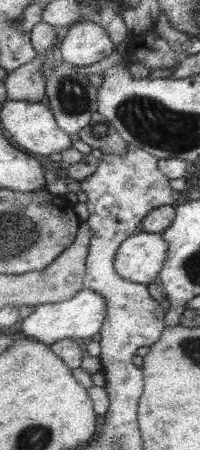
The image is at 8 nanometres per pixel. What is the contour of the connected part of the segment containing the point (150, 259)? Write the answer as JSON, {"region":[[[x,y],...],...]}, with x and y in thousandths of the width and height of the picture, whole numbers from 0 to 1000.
{"region":[[[700,511],[600,544],[575,564],[575,600],[615,622],[740,636],[815,600],[835,564],[840,538],[810,518]]]}

